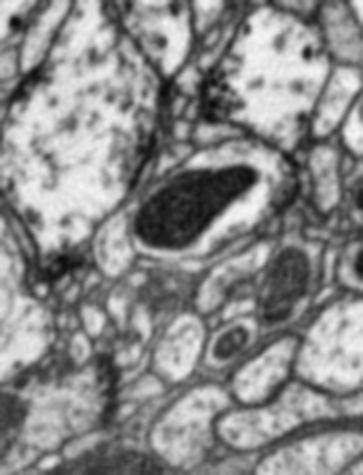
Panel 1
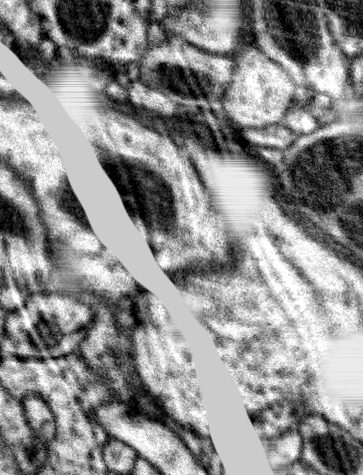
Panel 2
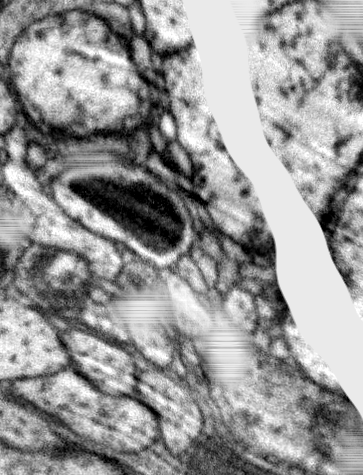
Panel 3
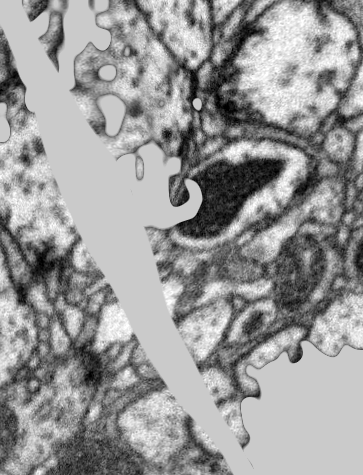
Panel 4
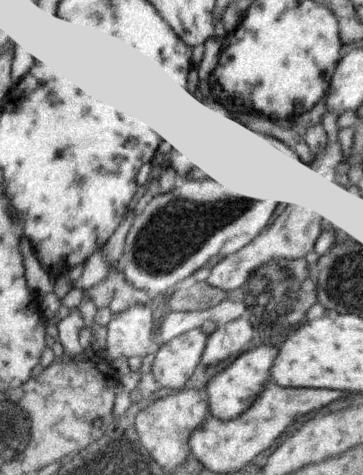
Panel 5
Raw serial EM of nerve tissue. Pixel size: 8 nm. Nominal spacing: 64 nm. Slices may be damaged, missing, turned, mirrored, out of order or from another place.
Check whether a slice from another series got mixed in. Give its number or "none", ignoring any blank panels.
2

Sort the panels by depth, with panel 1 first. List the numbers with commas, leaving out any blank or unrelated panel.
1, 4, 5, 3

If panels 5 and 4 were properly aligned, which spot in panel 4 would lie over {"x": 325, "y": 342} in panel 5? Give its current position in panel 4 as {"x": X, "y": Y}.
{"x": 347, "y": 316}

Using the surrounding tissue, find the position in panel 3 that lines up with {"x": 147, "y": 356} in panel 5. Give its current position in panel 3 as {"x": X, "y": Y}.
{"x": 179, "y": 343}

